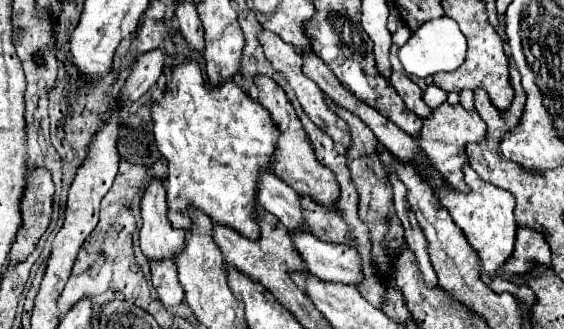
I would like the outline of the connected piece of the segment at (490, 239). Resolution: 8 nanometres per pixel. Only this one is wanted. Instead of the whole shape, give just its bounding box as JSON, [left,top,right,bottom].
[435,166,535,304]

